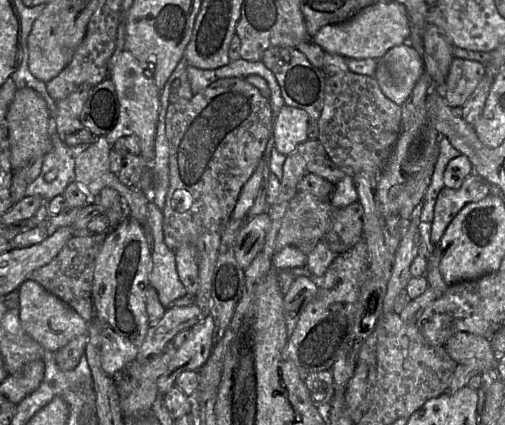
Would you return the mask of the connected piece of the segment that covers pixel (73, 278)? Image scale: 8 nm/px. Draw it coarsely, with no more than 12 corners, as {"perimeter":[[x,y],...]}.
{"perimeter":[[108,233],[73,236],[27,279],[93,319],[95,259]]}

